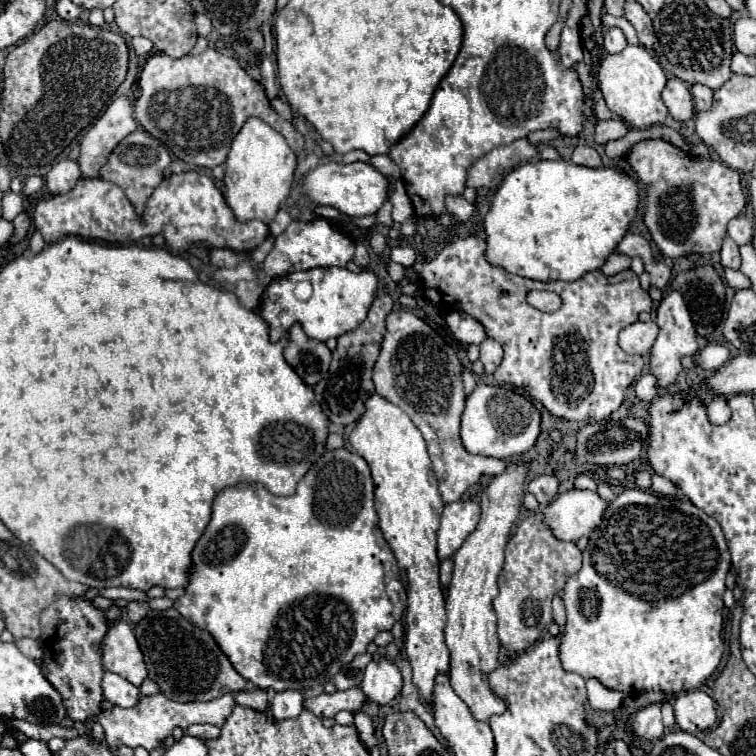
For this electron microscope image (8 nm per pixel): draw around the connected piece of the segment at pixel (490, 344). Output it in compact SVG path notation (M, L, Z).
M486 338L480 344L480 360L482 360L484 368L486 368L486 374L494 374L494 370L502 362L502 344L496 342L494 338Z

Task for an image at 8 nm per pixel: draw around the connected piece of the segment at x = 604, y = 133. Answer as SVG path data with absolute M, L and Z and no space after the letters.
M600 120L596 124L594 140L596 144L606 144L610 140L618 140L628 132L628 126L622 120Z

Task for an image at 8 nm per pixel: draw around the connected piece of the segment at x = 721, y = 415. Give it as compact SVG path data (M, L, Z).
M716 396L708 406L708 420L712 424L726 424L730 420L730 408L724 396Z

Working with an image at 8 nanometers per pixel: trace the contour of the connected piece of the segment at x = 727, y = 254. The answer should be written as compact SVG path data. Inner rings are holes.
M728 236L724 238L720 256L722 256L722 266L732 268L732 270L738 270L738 268L740 268L740 252L738 252L738 244L736 244L736 242L730 242Z

